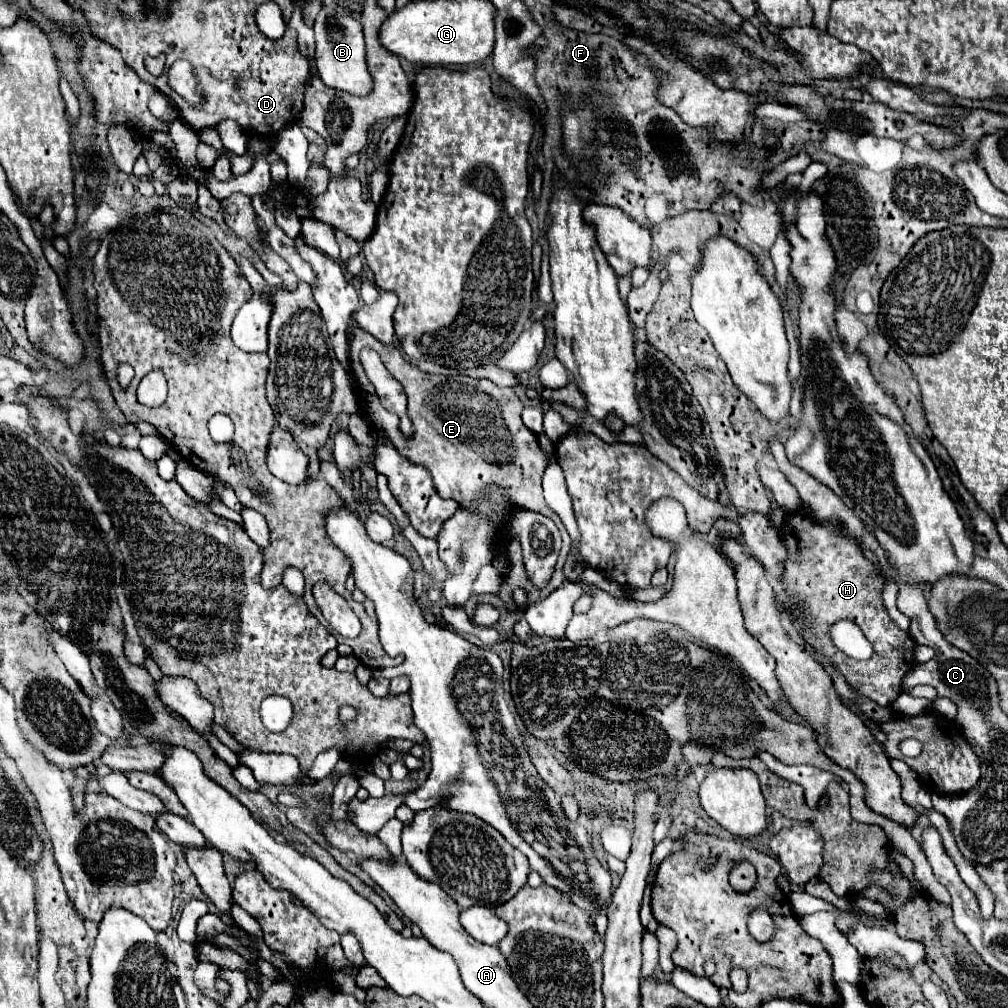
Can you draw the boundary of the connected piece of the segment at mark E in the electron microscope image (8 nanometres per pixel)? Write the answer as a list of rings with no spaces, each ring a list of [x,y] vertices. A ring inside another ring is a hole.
[[[355,319],[349,321],[349,341],[351,341],[351,371],[353,371],[357,385],[359,385],[359,397],[363,401],[361,403],[363,415],[371,421],[371,425],[377,431],[391,437],[391,441],[397,445],[397,449],[405,457],[409,457],[415,463],[425,465],[431,471],[435,487],[443,499],[455,499],[461,507],[475,511],[477,509],[475,501],[479,499],[479,495],[487,493],[487,489],[507,489],[507,503],[511,505],[511,509],[535,511],[535,513],[541,513],[541,515],[545,515],[557,523],[561,537],[563,537],[559,561],[557,561],[557,567],[555,567],[555,573],[553,573],[549,587],[535,589],[531,585],[531,581],[527,579],[527,573],[523,567],[519,539],[509,535],[505,519],[497,521],[497,527],[499,527],[497,545],[503,543],[503,547],[507,551],[507,561],[509,561],[509,569],[503,575],[503,589],[499,591],[497,597],[503,601],[507,613],[525,611],[525,607],[519,607],[511,599],[509,591],[513,587],[523,587],[527,591],[527,597],[529,597],[527,603],[529,605],[539,601],[539,599],[545,599],[557,587],[561,587],[561,583],[565,581],[563,563],[567,559],[571,539],[569,539],[569,533],[563,527],[561,519],[557,517],[557,513],[553,513],[543,499],[541,477],[543,477],[543,471],[547,467],[547,459],[539,447],[535,433],[531,433],[521,421],[523,403],[519,401],[515,391],[497,387],[489,379],[473,379],[467,375],[441,377],[441,375],[423,373],[419,367],[411,365],[395,345],[383,345],[381,341],[375,341],[375,337],[371,337],[369,333],[355,329]],[[363,347],[375,349],[381,355],[389,373],[403,385],[403,389],[407,393],[407,415],[415,427],[415,435],[411,441],[407,441],[401,435],[399,417],[395,413],[389,413],[381,405],[373,383],[367,379],[363,365],[361,365],[361,359],[359,359],[359,351]]]

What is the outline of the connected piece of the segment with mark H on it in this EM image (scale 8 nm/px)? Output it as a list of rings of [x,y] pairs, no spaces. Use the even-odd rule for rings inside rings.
[[[805,511],[787,513],[781,529],[783,543],[789,551],[789,557],[783,563],[783,603],[791,615],[791,625],[797,637],[817,655],[827,655],[833,667],[845,675],[849,687],[859,691],[855,693],[857,697],[867,697],[879,707],[889,709],[901,693],[905,673],[913,667],[915,641],[907,631],[901,631],[893,623],[883,607],[883,573],[863,557],[861,545],[855,539],[843,537],[835,527],[839,525],[833,519],[817,521]],[[839,619],[853,619],[861,627],[875,649],[875,657],[853,661],[843,653],[843,659],[839,659],[839,649],[829,637],[829,627]]]

